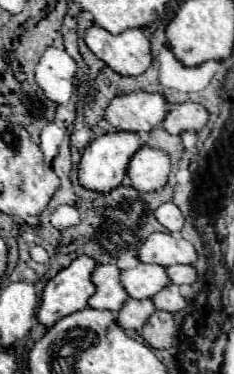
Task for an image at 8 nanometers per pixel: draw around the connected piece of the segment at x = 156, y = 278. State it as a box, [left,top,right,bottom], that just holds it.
[121,263,169,299]

